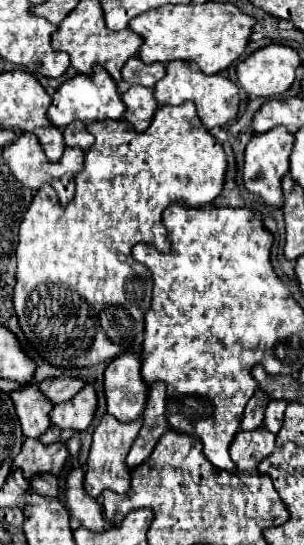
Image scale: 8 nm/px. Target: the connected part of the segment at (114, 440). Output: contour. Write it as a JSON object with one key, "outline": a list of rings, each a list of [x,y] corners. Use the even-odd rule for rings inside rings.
{"outline":[[[108,413],[102,417],[102,421],[94,431],[94,443],[88,457],[88,475],[84,479],[84,487],[90,497],[98,497],[104,489],[112,489],[116,493],[126,493],[130,489],[130,467],[126,465],[126,455],[140,431],[140,425],[142,419],[136,419],[132,423],[122,423]]]}

